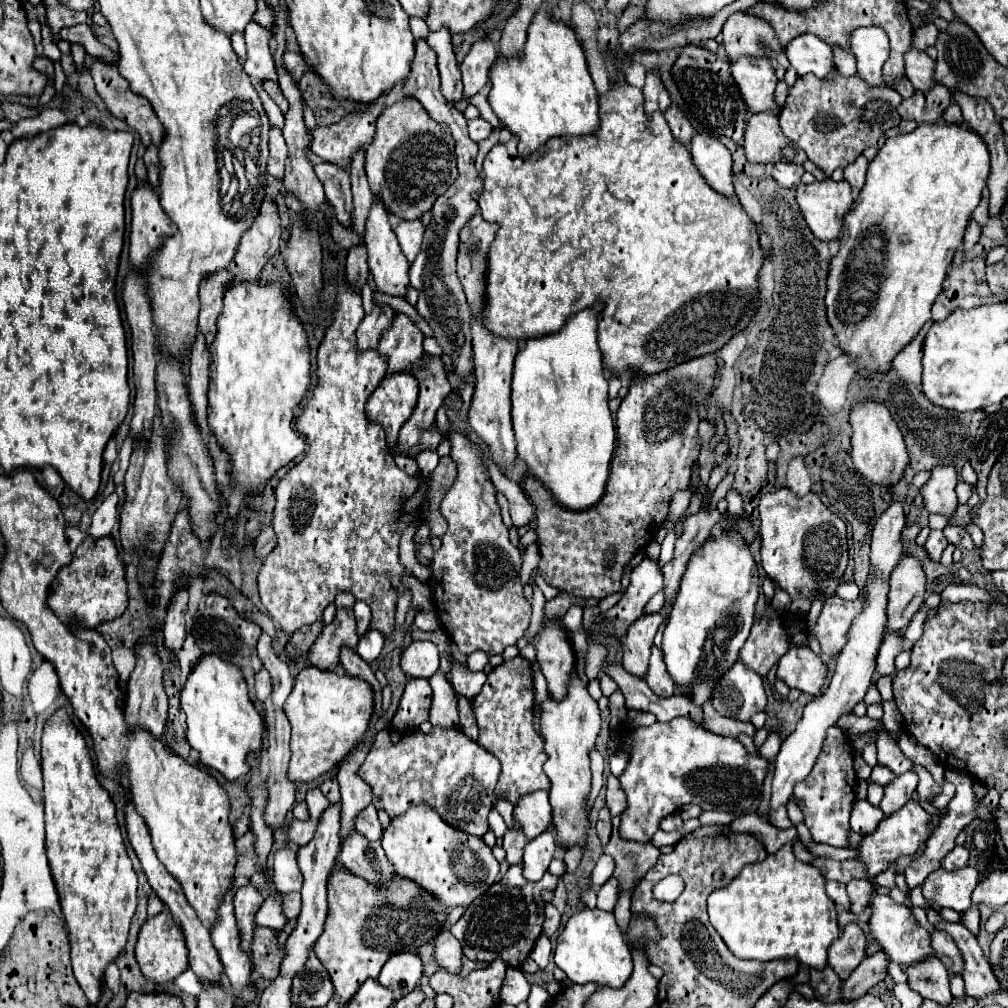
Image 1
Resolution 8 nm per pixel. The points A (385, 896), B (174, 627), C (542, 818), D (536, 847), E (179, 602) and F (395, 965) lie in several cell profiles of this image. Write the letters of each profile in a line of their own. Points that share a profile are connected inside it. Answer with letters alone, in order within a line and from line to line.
A
B E
C
D
F

